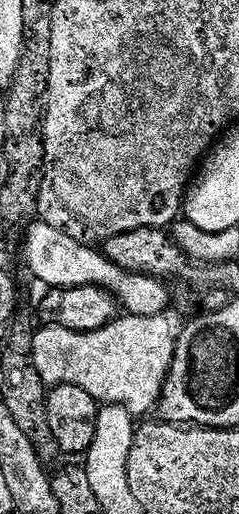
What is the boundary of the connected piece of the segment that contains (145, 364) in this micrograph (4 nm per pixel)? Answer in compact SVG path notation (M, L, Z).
M130 315L116 316L114 321L110 321L105 327L101 327L97 331L89 331L88 333L78 333L72 329L57 329L54 327L43 327L36 332L33 339L33 359L37 371L41 375L44 385L54 387L57 385L72 385L73 387L81 387L81 391L89 391L89 395L93 395L93 399L100 403L118 403L131 414L132 417L142 418L142 413L147 413L156 408L159 404L159 396L163 390L165 379L169 375L169 367L173 363L173 355L175 354L175 339L177 336L176 326L171 326L170 316L160 315L158 317L132 317Z

